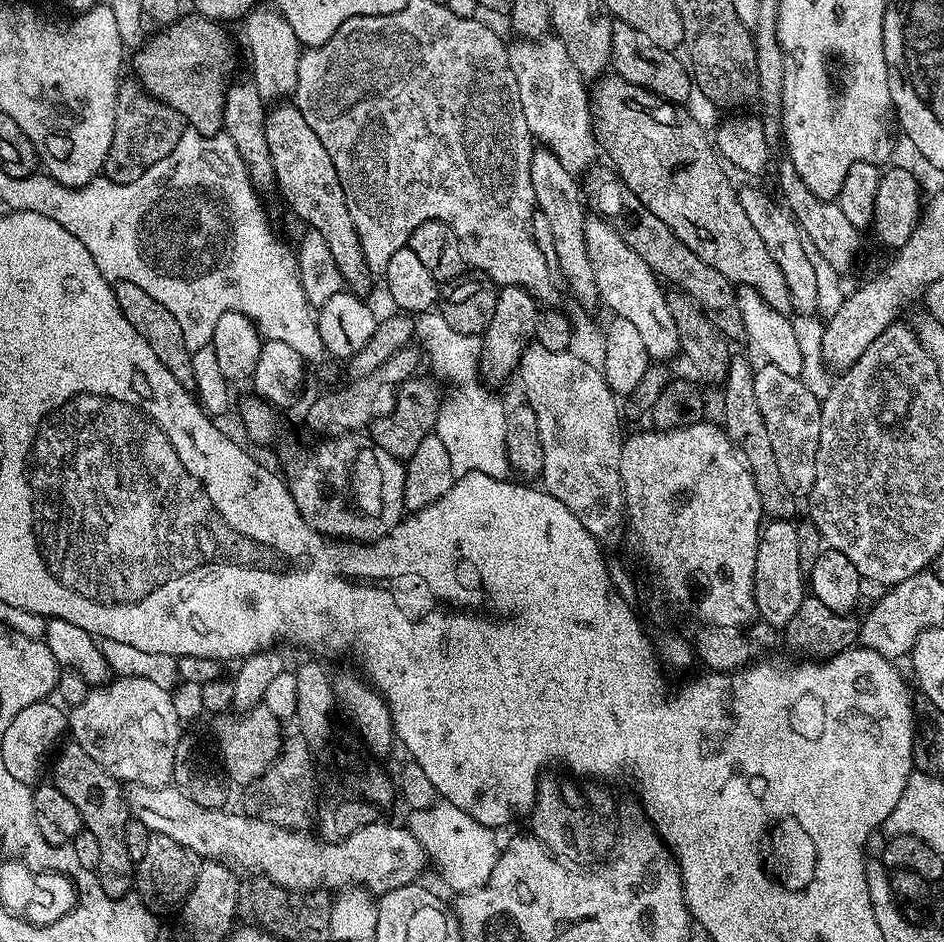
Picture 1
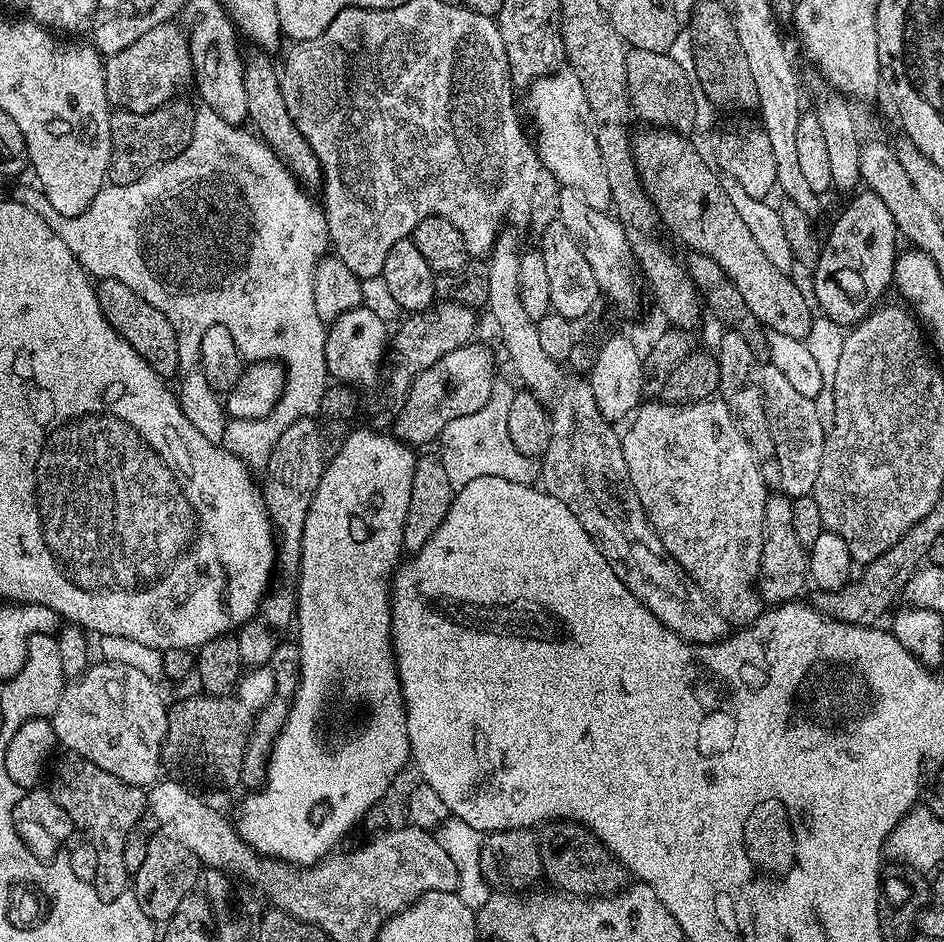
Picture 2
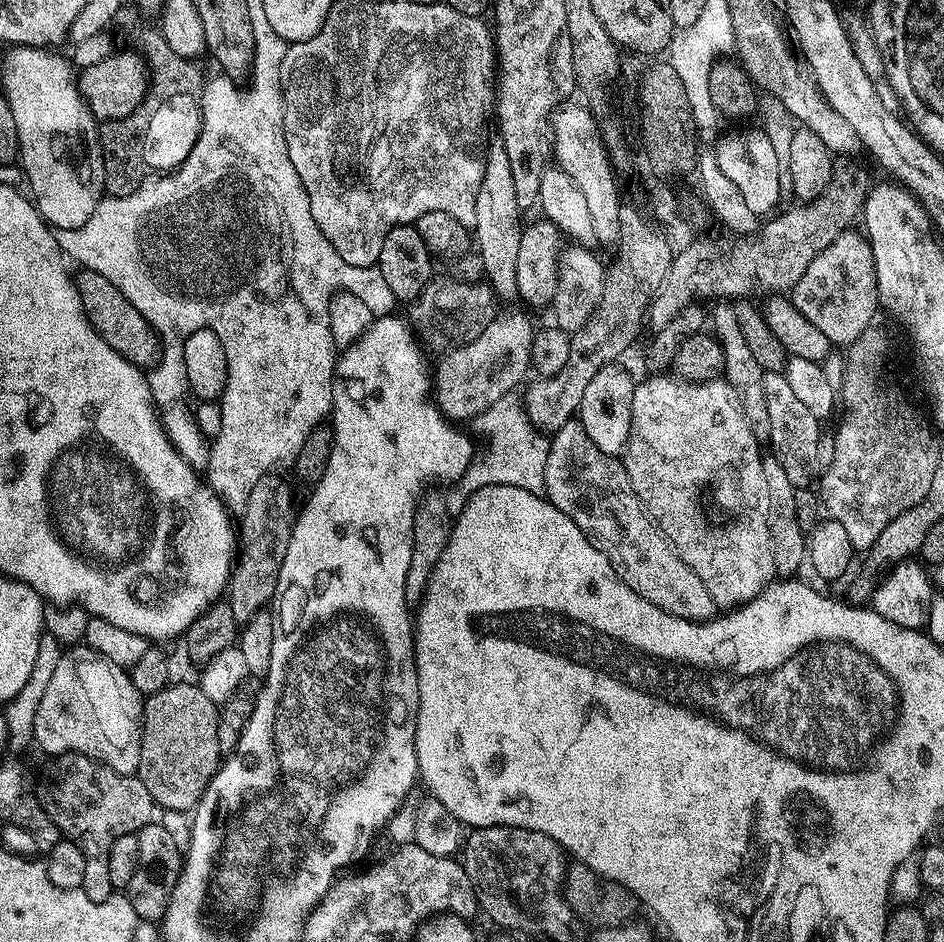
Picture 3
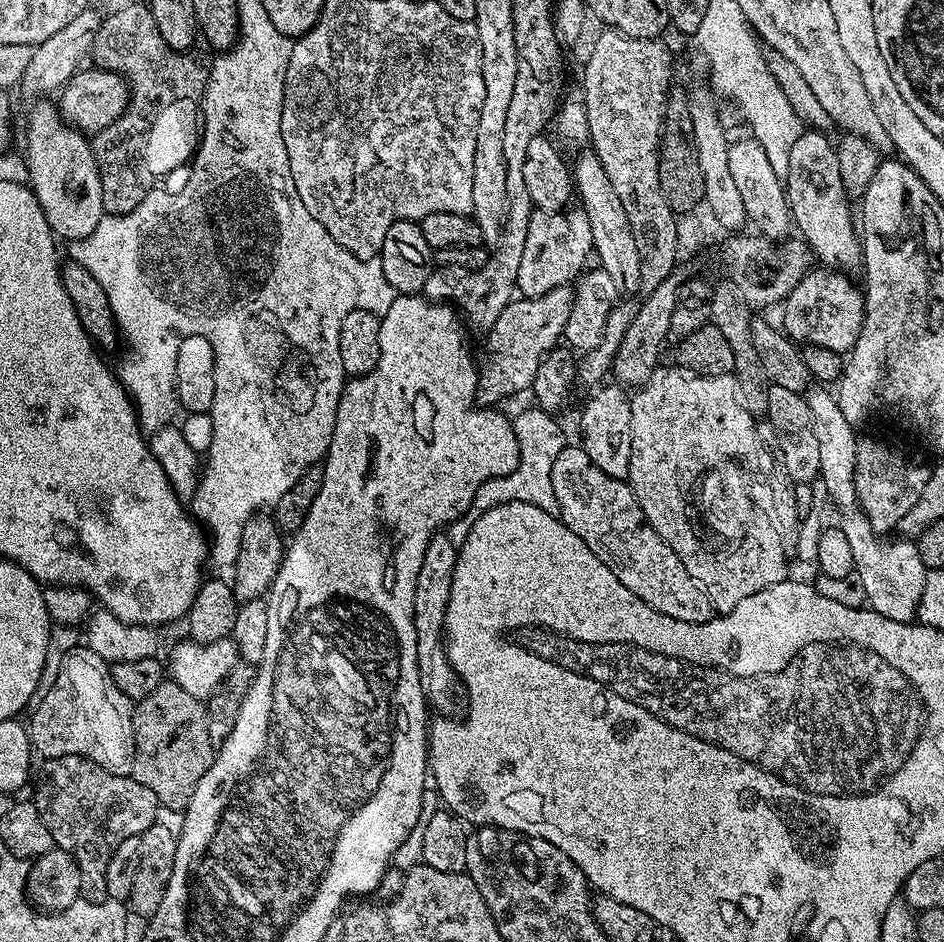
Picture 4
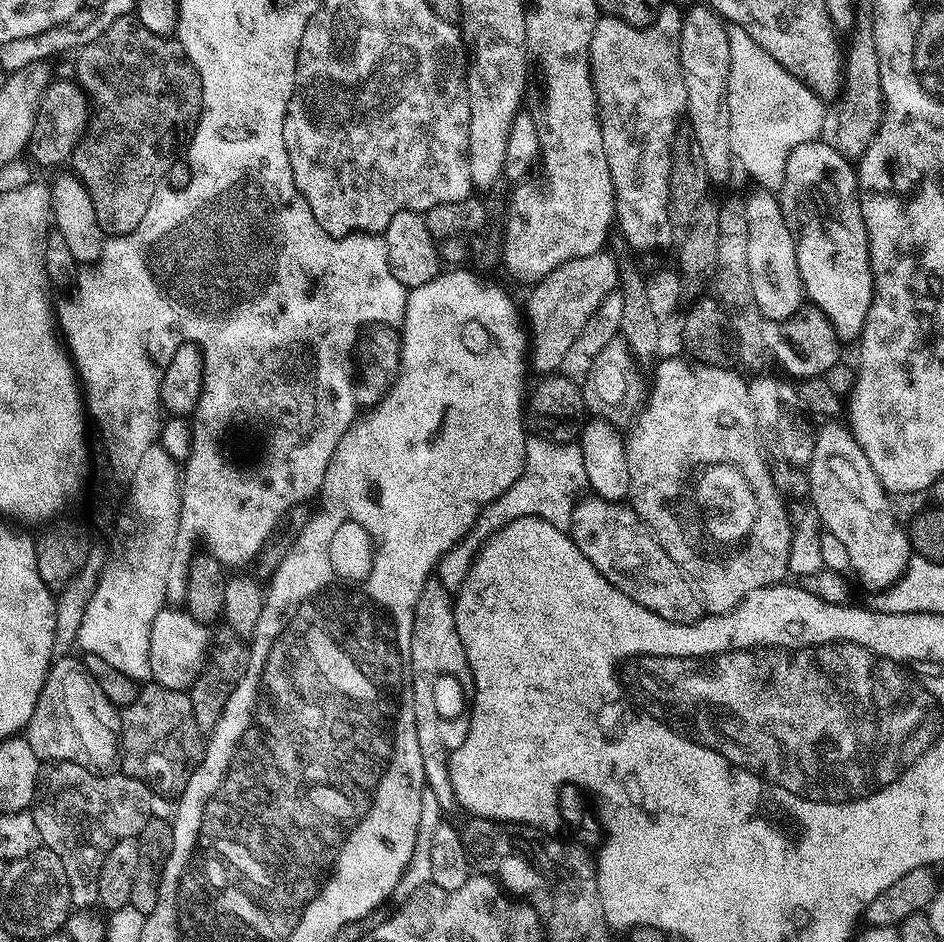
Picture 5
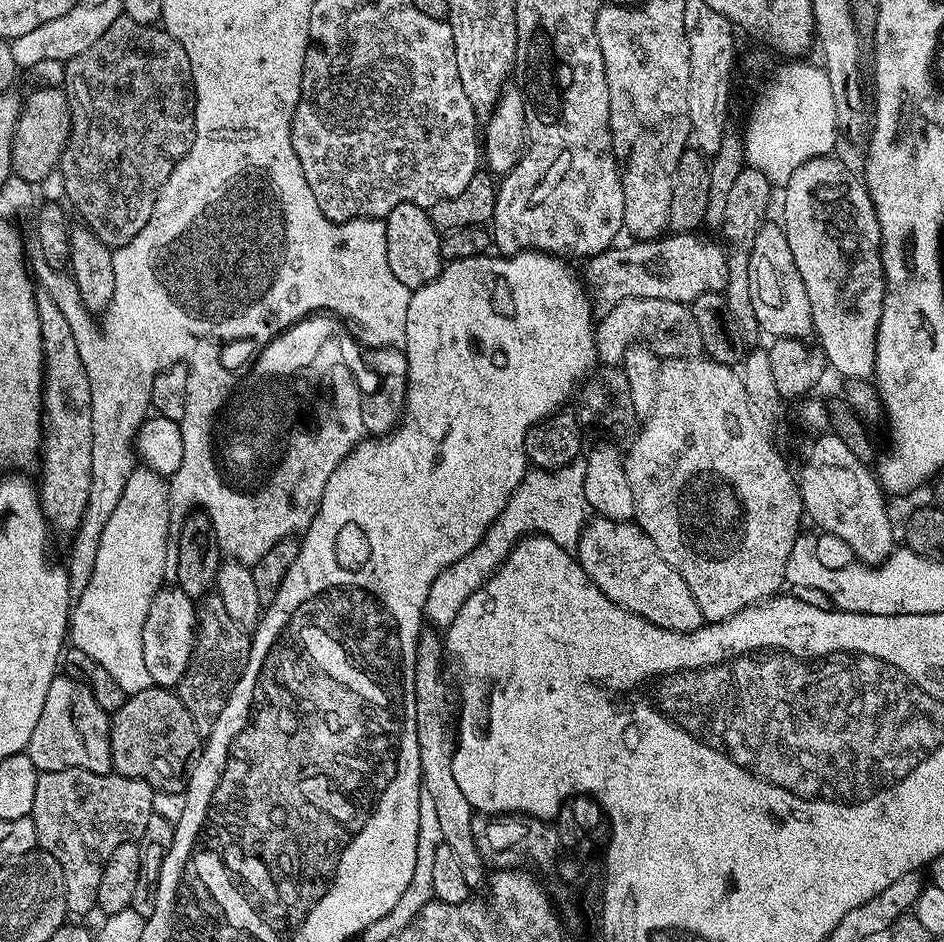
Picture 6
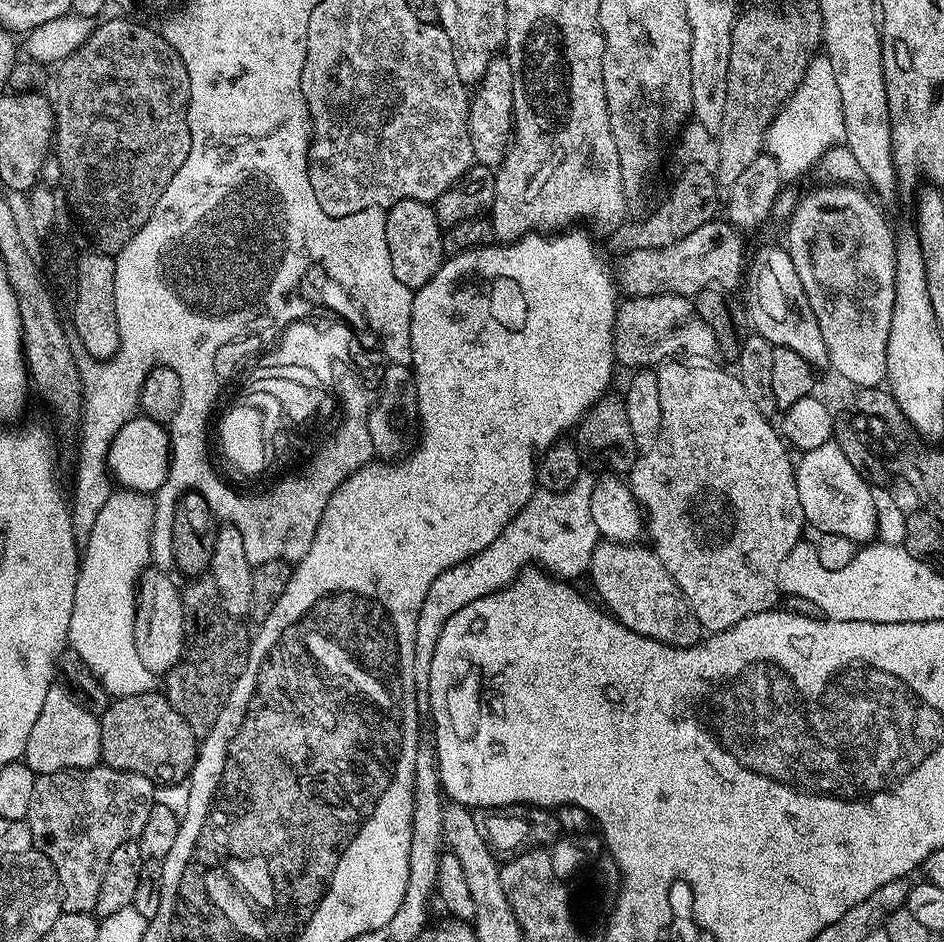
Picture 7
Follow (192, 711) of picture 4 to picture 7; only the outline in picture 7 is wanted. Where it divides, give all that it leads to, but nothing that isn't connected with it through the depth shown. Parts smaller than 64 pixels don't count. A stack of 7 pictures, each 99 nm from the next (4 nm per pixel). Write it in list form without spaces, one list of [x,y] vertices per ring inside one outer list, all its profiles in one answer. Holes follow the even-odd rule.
[[[159,691],[143,692],[137,696],[121,696],[113,699],[100,717],[100,760],[109,768],[123,772],[142,774],[161,785],[178,784],[187,781],[196,764],[198,738],[190,730],[186,718],[170,706],[168,697]]]

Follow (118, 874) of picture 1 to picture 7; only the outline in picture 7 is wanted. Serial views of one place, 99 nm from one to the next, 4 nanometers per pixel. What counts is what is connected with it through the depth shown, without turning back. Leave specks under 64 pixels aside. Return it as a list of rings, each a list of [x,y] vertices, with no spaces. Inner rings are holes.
[[[107,766],[37,776],[27,822],[35,851],[46,854],[58,874],[64,912],[95,913],[102,874],[114,850],[142,834],[154,803],[153,791],[150,778]]]

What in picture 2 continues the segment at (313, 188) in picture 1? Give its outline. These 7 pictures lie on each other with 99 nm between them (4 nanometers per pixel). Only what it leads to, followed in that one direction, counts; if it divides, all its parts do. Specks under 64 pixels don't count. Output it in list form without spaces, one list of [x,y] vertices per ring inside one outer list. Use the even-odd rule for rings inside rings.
[[[252,46],[243,53],[244,81],[246,82],[246,102],[248,103],[248,120],[261,140],[266,141],[280,155],[280,161],[289,172],[300,181],[305,189],[313,190],[321,187],[324,175],[320,169],[314,150],[310,150],[310,142],[302,138],[296,122],[290,118],[290,110],[286,110],[286,98],[282,98],[280,77],[277,69],[267,60],[261,49]]]

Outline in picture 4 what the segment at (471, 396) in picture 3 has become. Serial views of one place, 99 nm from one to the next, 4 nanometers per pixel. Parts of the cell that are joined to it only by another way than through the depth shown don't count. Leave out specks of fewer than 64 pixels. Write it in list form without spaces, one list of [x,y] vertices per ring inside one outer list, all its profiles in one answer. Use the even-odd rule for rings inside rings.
[[[571,287],[555,288],[535,298],[514,298],[498,314],[498,322],[487,329],[484,361],[478,364],[478,400],[484,406],[499,405],[499,400],[515,392],[527,393],[534,382],[538,366],[552,348],[561,343],[564,327],[572,309]]]

